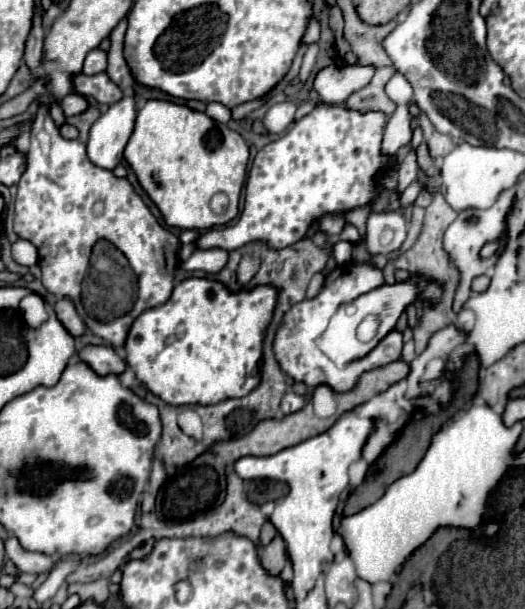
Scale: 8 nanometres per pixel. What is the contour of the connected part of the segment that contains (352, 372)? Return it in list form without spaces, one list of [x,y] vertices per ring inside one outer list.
[[[347,262],[343,266],[337,266],[325,278],[323,290],[313,300],[303,300],[299,304],[291,306],[291,310],[285,314],[283,324],[281,324],[281,328],[279,328],[277,336],[275,336],[275,342],[273,342],[273,352],[275,352],[275,358],[277,358],[279,366],[281,366],[281,370],[287,372],[295,382],[303,382],[309,388],[317,388],[319,384],[327,384],[335,392],[347,392],[347,390],[353,390],[357,386],[363,372],[369,372],[369,370],[375,370],[379,366],[385,366],[389,362],[399,360],[403,342],[401,342],[401,334],[397,330],[389,332],[365,358],[361,358],[357,362],[351,362],[345,368],[337,368],[315,344],[317,338],[325,332],[325,328],[329,324],[329,318],[337,312],[337,308],[341,304],[353,302],[361,294],[367,294],[367,292],[371,292],[373,288],[377,288],[381,284],[385,284],[383,274],[373,264]]]

